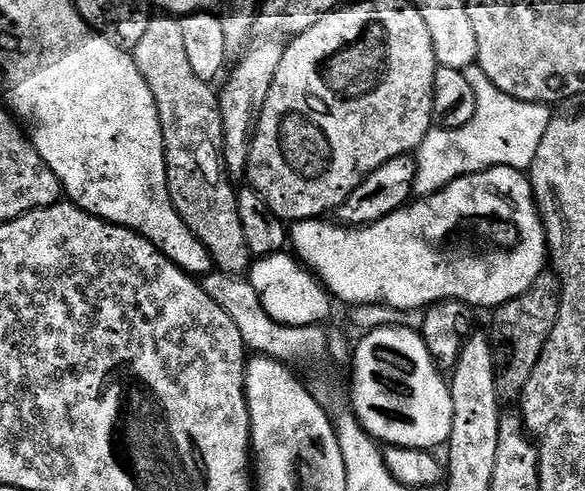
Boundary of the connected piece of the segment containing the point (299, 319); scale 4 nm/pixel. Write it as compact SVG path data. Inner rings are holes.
M277 252L259 257L248 271L248 281L258 294L264 310L280 325L305 327L327 321L330 302L332 303L331 295L291 253Z

